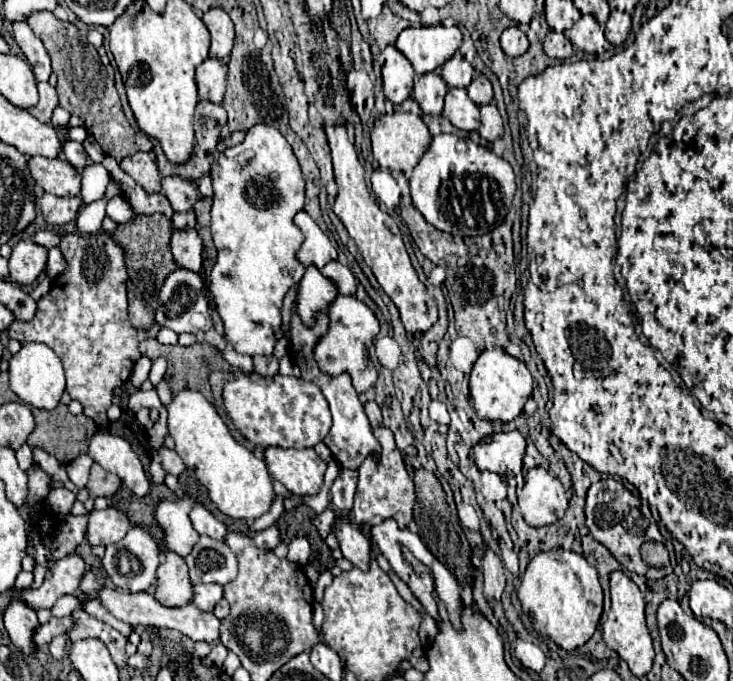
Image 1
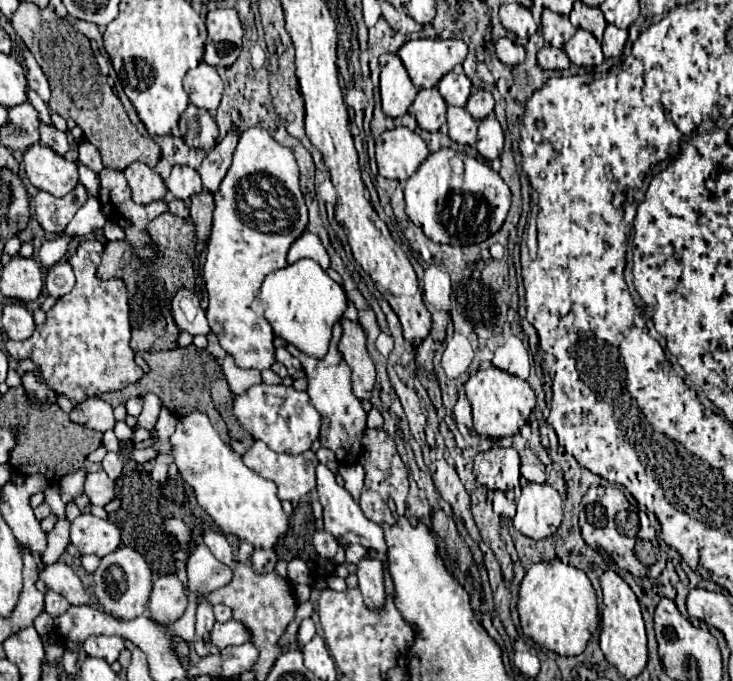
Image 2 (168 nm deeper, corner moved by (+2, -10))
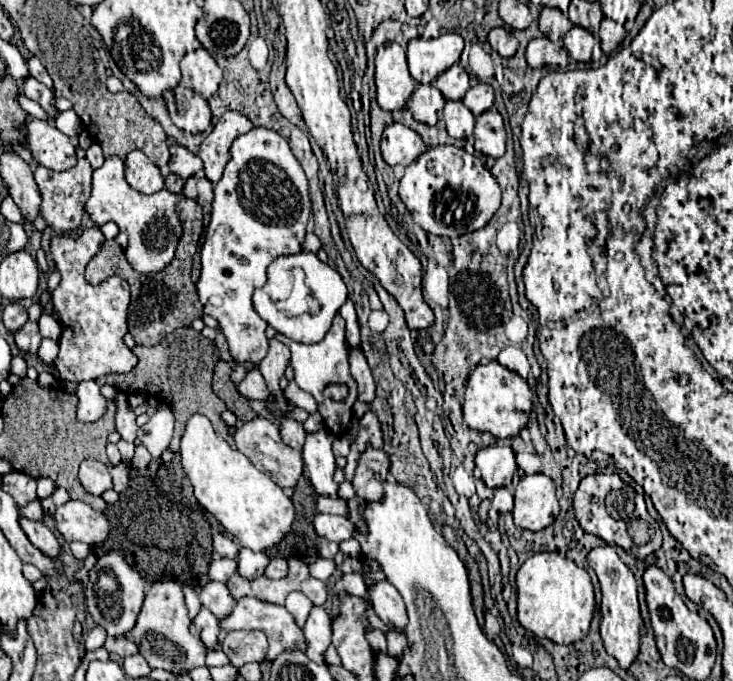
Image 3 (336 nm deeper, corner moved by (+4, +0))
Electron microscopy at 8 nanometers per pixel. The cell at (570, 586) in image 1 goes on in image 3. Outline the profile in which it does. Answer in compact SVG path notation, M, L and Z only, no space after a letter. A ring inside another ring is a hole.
M538 552L520 566L516 588L518 622L526 630L556 644L574 644L586 636L596 606L594 588L586 568L580 568L560 554Z

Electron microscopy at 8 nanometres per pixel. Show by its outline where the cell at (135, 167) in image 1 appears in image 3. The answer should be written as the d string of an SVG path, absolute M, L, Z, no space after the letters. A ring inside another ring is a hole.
M132 150L126 158L126 182L142 192L142 194L154 194L164 188L164 176L156 164L152 164L144 152Z

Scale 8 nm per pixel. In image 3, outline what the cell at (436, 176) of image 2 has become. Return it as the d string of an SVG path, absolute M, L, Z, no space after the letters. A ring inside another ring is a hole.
M456 146L428 148L404 172L400 198L414 222L436 236L456 238L484 228L502 202L502 188L484 162Z

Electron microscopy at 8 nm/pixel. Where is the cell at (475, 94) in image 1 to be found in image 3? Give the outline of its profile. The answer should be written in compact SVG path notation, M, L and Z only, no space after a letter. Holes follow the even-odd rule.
M478 82L466 92L462 102L472 110L474 116L480 116L484 110L492 108L492 104L494 104L494 90L492 90L492 86Z

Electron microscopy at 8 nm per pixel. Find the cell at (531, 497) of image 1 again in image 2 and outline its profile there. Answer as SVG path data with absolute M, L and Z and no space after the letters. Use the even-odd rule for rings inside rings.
M526 484L518 498L514 528L528 538L552 536L563 518L563 500L548 484Z

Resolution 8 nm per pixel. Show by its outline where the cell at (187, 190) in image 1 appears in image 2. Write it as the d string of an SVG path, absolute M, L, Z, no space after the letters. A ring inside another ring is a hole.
M174 166L172 174L166 180L166 188L170 190L170 194L174 198L184 200L186 204L190 202L190 196L202 190L202 180L198 176L198 172L190 166Z

